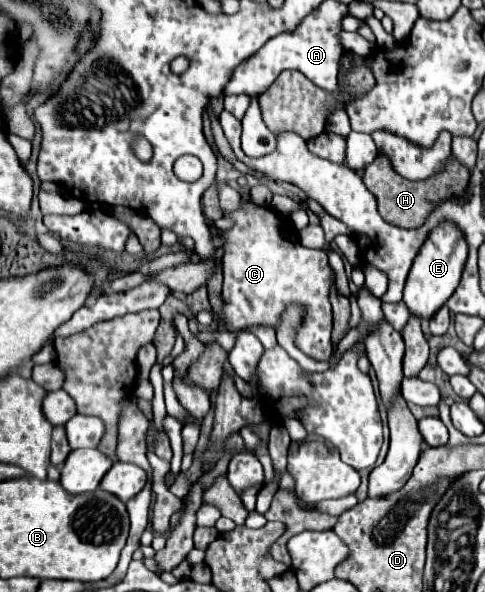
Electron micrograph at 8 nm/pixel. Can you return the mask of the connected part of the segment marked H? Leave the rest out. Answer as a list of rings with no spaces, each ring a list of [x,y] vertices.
[[[377,154],[377,158],[363,168],[361,178],[365,186],[369,188],[369,192],[377,198],[383,220],[399,228],[419,228],[423,220],[427,218],[427,212],[431,212],[431,208],[435,208],[439,200],[445,200],[447,196],[461,196],[465,192],[467,176],[469,176],[469,170],[455,156],[449,156],[441,172],[425,180],[407,180],[395,172],[391,160],[385,154]]]

